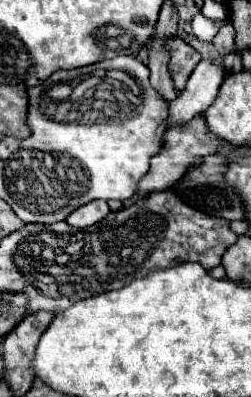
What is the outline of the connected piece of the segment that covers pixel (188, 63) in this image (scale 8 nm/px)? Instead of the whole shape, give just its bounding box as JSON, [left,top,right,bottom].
[167,38,201,90]

